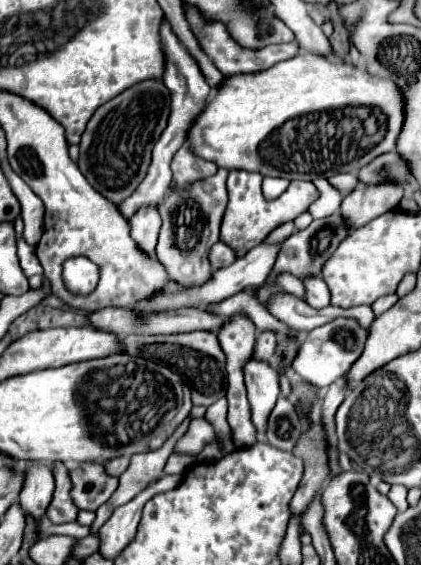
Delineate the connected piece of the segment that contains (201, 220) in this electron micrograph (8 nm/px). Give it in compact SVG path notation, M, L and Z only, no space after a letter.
M218 169L214 177L202 179L188 189L174 189L160 205L162 229L156 245L156 257L166 267L168 275L182 287L200 287L212 277L208 249L218 241L220 235L220 223L228 203L226 177L228 171Z

